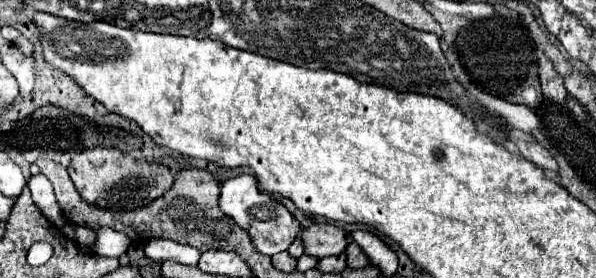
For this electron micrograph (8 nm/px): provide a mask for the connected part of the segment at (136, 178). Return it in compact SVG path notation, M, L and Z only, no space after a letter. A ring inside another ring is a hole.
M86 149L82 153L76 153L68 165L68 173L86 203L108 211L140 209L162 197L168 189L172 189L174 183L168 167L134 159L116 149Z

